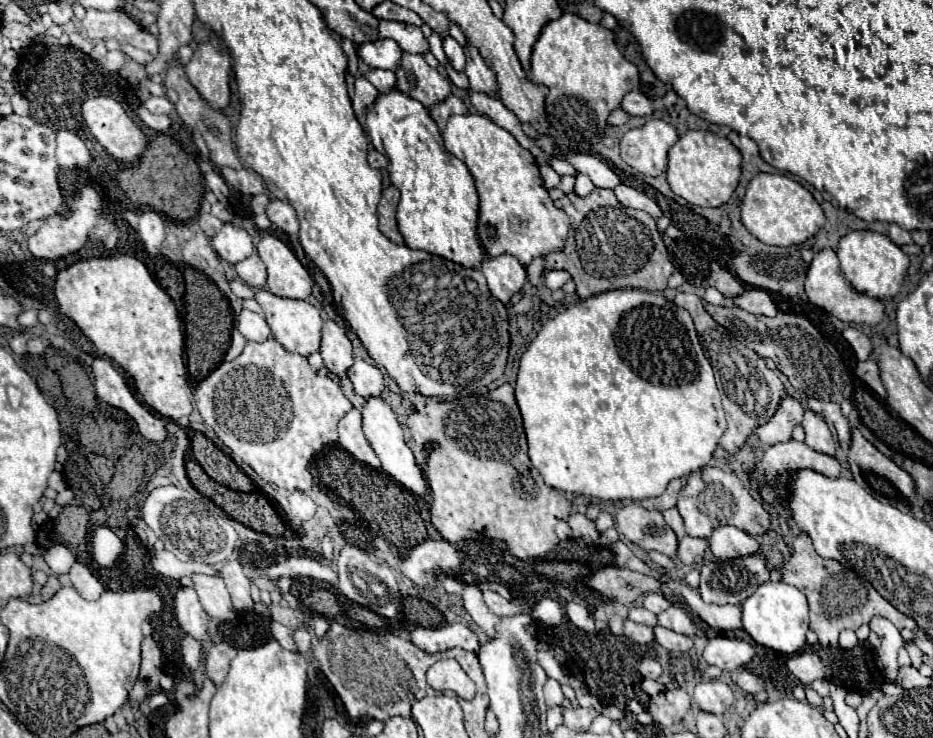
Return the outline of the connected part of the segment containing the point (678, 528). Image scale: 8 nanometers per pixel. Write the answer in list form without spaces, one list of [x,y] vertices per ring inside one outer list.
[[[669,508],[669,510],[665,510],[663,516],[665,516],[665,522],[675,530],[675,534],[677,534],[679,538],[683,538],[683,536],[685,536],[685,530],[683,530],[683,518],[679,516],[677,508]]]

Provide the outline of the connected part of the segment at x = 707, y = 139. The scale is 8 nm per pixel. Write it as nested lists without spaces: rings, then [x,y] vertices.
[[[687,130],[669,150],[667,182],[671,190],[695,206],[721,206],[735,192],[741,178],[741,154],[727,140],[707,130]]]

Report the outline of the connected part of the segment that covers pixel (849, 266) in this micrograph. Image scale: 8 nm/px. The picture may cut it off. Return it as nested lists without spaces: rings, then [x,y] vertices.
[[[869,230],[849,232],[847,236],[843,236],[837,248],[837,256],[841,262],[841,272],[851,282],[851,286],[861,294],[867,294],[879,300],[893,298],[901,290],[905,272],[909,268],[909,258],[907,254],[901,252],[897,244],[893,244],[883,234],[869,232]]]

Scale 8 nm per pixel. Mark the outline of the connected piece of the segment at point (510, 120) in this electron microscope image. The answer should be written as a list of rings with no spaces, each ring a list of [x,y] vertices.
[[[471,88],[463,90],[463,94],[471,100],[471,104],[473,104],[479,112],[487,114],[497,126],[509,130],[509,132],[519,140],[519,144],[521,144],[523,148],[531,150],[531,154],[535,156],[537,164],[549,164],[549,162],[547,162],[547,154],[545,154],[541,148],[537,148],[537,146],[533,144],[531,138],[527,138],[527,136],[523,134],[523,130],[521,130],[521,122],[517,120],[517,116],[515,116],[513,112],[509,112],[497,96],[491,98],[491,96],[487,96],[487,94],[477,94],[477,92],[473,92]]]

